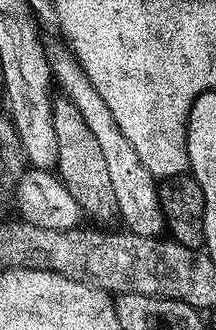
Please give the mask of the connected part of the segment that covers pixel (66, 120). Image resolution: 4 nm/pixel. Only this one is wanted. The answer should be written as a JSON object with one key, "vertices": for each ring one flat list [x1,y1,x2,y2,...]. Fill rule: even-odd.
{"vertices":[[59,97,52,102,51,117,57,141,54,170,58,179,64,183,66,189,69,189,77,205,82,207,88,216,99,215,106,207,114,208,113,180,109,178,109,169,101,153,101,145,97,145,97,137,93,137,89,125,85,125,81,109,77,109,77,105,70,103,67,98]]}

